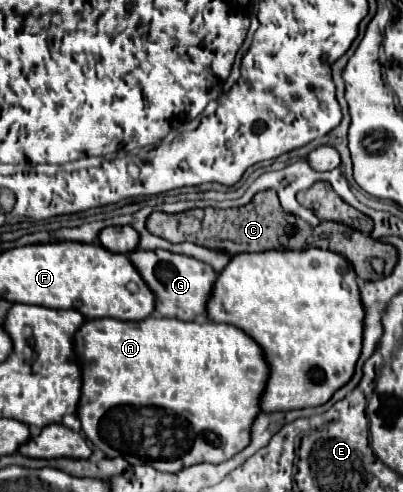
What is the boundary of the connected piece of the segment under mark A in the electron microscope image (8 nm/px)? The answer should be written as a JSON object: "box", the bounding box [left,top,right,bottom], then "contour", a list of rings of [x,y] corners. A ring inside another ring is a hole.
{"box":[74,317,270,473],"contour":[[[148,317],[144,321],[120,321],[120,319],[90,319],[82,325],[82,329],[76,333],[74,339],[76,353],[82,361],[82,399],[78,403],[78,419],[82,421],[82,431],[86,433],[88,441],[106,453],[106,457],[124,457],[130,461],[130,465],[150,465],[158,471],[166,473],[178,473],[190,465],[196,463],[222,463],[232,459],[236,453],[246,449],[250,445],[252,435],[252,423],[256,415],[260,413],[260,399],[266,389],[268,377],[270,377],[270,365],[264,357],[262,347],[246,335],[242,329],[226,325],[226,323],[186,323],[180,319],[166,319],[166,317]]]}

